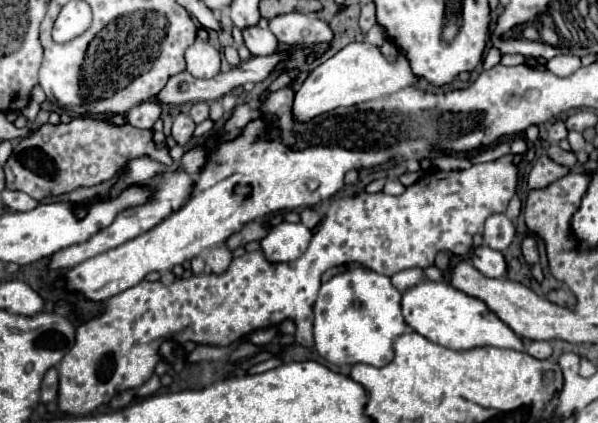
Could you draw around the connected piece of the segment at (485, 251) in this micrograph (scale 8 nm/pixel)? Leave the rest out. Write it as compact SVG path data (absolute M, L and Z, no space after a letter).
M480 245L480 247L472 249L470 261L486 277L504 277L504 273L506 273L506 261L504 261L502 253L490 249L488 245Z

